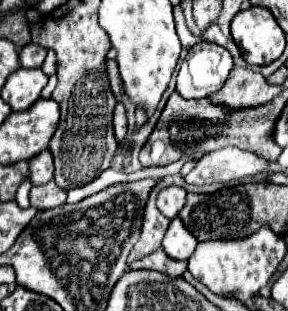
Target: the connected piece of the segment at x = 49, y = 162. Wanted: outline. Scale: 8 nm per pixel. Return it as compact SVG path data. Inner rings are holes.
M47 148L34 156L29 161L30 165L30 180L33 185L42 185L53 179L54 162L50 150ZM44 162L44 164L42 164Z

